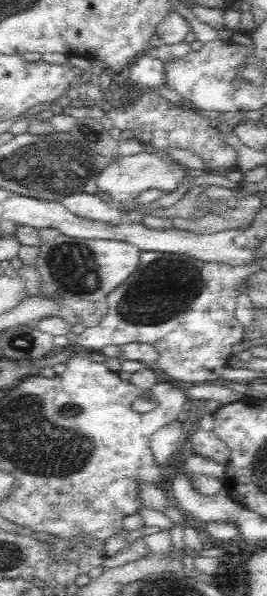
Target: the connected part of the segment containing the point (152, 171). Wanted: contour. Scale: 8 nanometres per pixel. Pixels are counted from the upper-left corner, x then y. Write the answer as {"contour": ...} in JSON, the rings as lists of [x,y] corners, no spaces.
{"contour":[[[155,151],[139,153],[128,157],[117,156],[95,177],[97,191],[101,197],[113,201],[116,205],[131,204],[132,201],[147,189],[173,191],[177,183],[185,177],[184,167],[157,157]]]}

